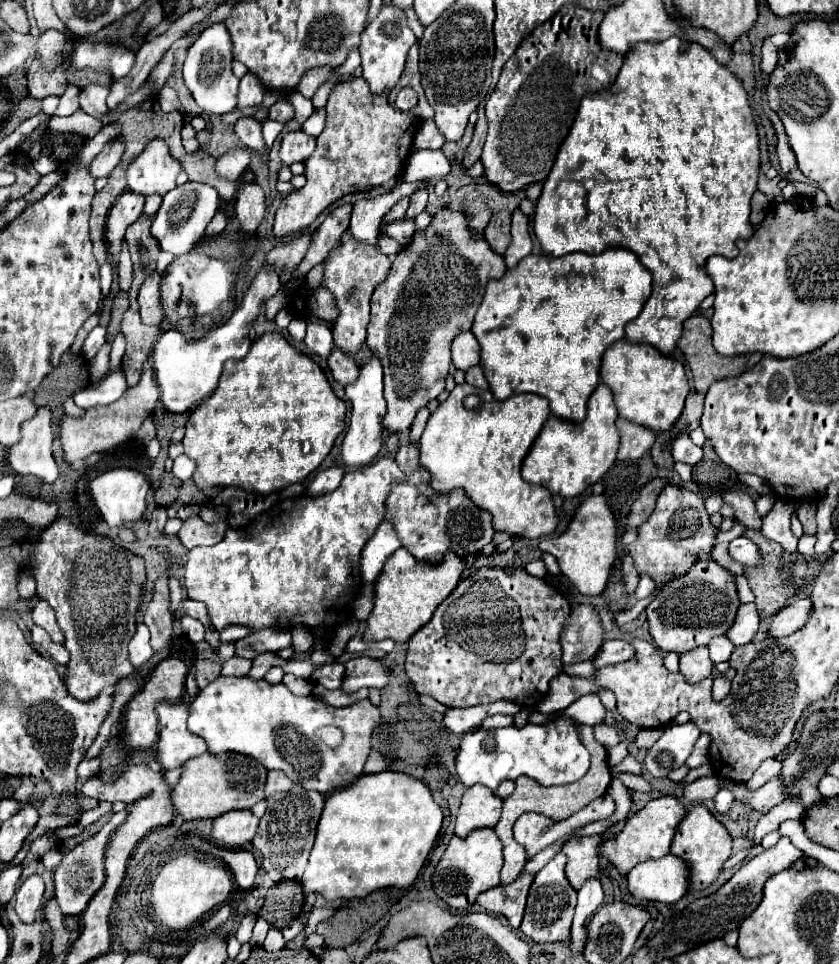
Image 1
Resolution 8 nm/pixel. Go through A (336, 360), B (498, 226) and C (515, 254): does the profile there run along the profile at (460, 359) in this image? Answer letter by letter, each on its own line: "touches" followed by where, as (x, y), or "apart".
A: apart
B: apart
C: apart

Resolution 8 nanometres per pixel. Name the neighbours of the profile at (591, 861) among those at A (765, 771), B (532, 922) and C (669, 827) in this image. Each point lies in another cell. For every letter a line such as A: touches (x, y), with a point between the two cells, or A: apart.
A: apart
B: touches (567, 879)
C: touches (598, 847)

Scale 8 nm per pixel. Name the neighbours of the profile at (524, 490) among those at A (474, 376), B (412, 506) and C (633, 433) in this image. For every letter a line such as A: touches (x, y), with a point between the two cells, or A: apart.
A: touches (476, 386)
B: touches (453, 490)
C: apart

